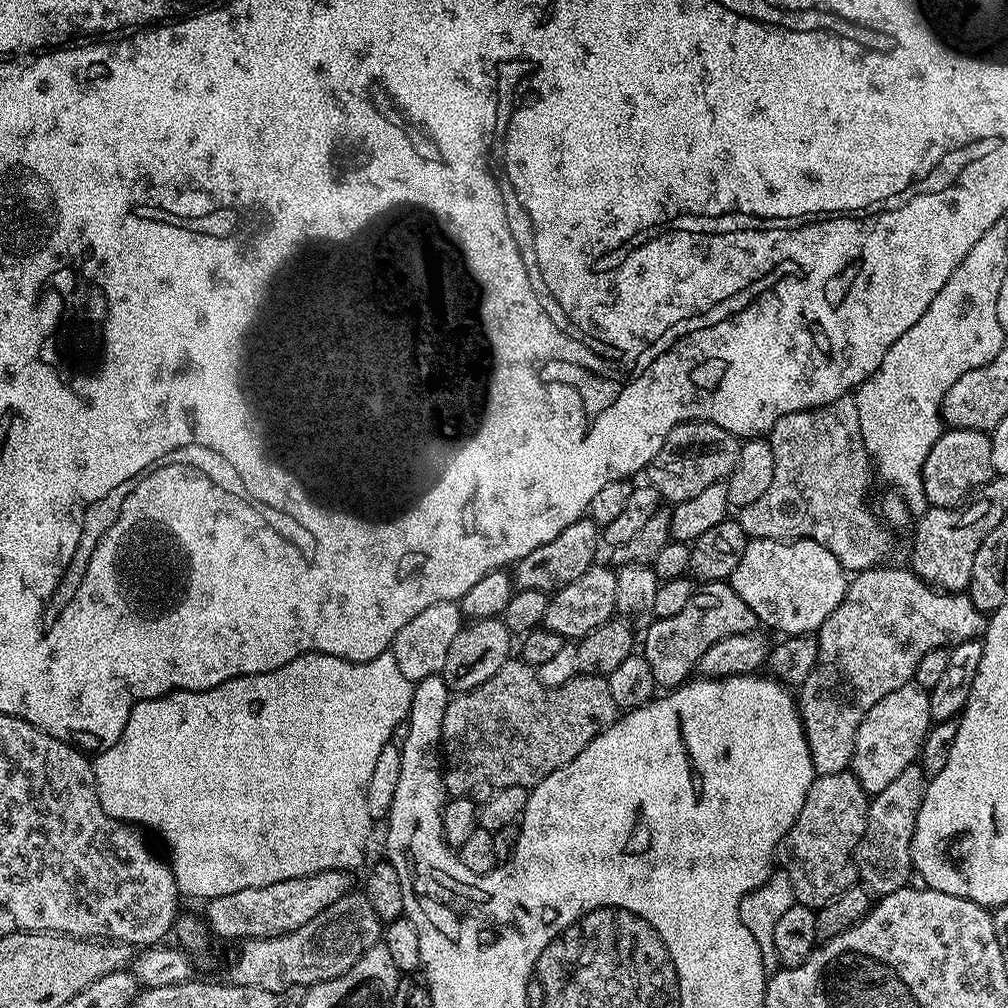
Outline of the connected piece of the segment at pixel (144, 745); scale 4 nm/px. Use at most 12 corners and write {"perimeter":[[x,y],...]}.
{"perimeter":[[307,652],[95,757],[181,897],[348,872],[413,681]]}

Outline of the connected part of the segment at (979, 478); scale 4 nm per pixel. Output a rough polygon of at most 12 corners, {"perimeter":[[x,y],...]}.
{"perimeter":[[941,431],[920,471],[925,501],[955,508],[994,475],[992,438]]}

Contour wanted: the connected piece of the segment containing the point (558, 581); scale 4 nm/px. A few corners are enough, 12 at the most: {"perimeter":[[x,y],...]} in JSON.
{"perimeter":[[575,520],[517,560],[519,590],[570,586],[597,563],[601,529]]}

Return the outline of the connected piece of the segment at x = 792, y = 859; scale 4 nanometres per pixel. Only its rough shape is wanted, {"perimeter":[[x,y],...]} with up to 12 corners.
{"perimeter":[[817,775],[779,867],[813,910],[857,879],[869,793]]}

